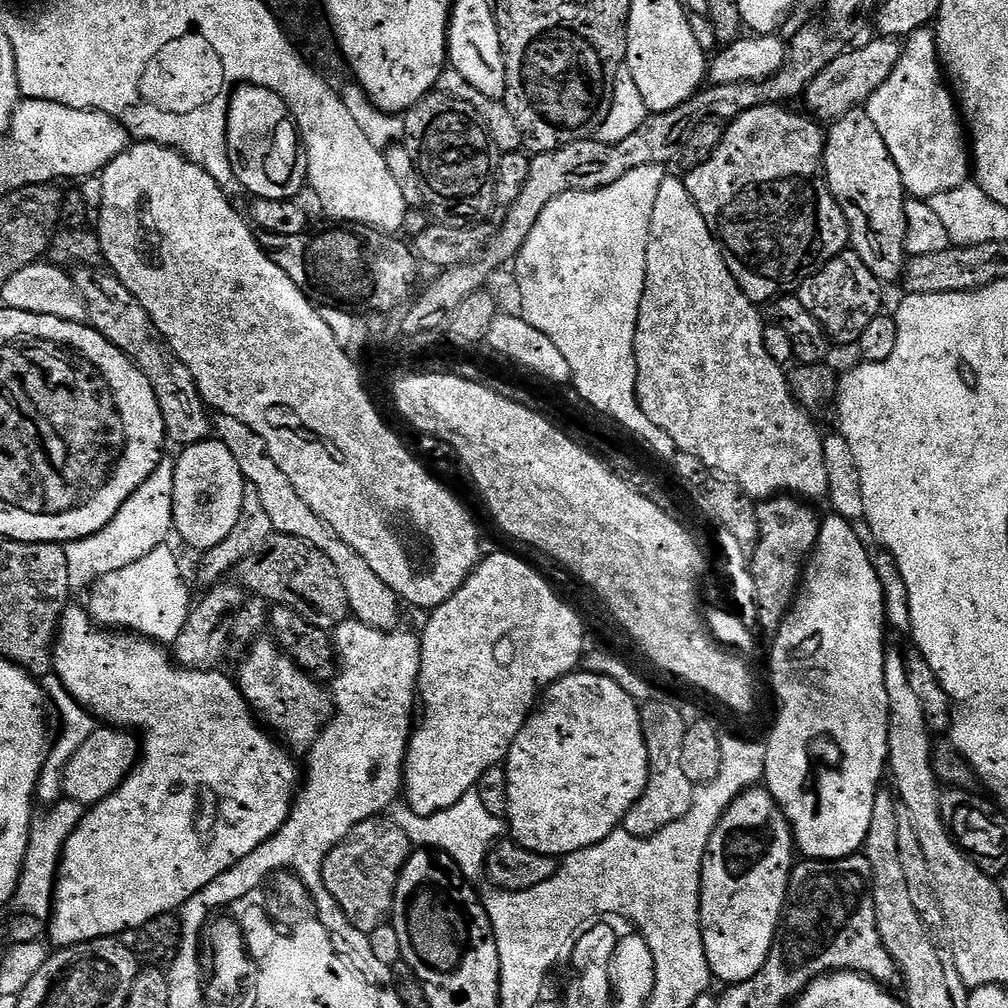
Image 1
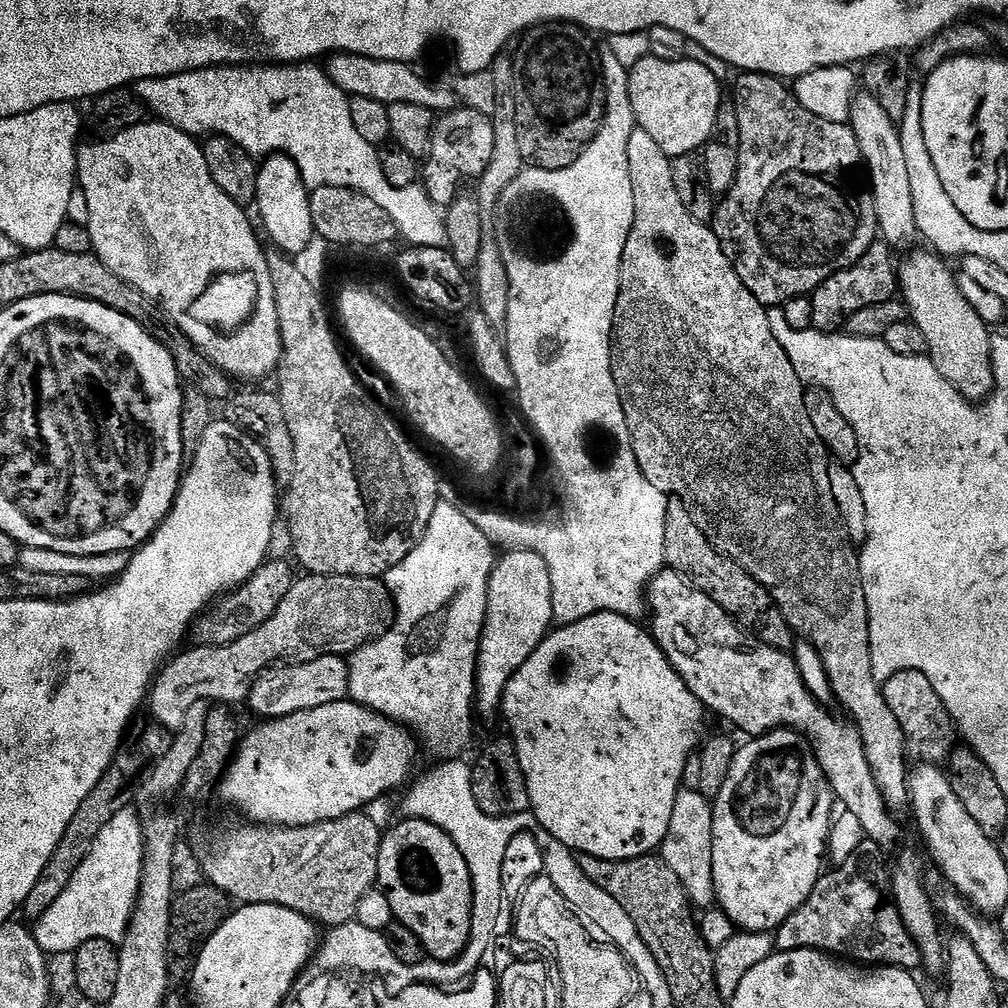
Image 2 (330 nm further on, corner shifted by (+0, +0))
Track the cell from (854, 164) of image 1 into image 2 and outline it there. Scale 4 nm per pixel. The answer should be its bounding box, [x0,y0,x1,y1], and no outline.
[898,250,996,402]

